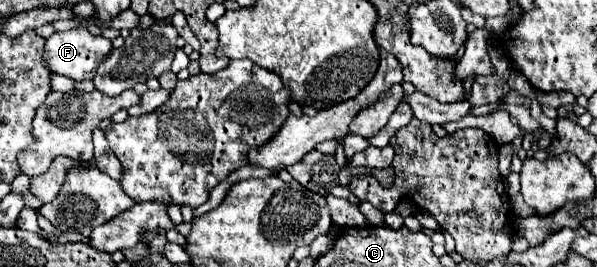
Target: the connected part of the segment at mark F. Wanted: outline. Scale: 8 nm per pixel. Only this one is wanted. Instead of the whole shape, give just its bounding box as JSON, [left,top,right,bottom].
[45,26,111,80]

